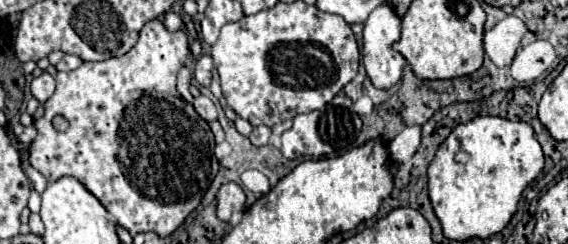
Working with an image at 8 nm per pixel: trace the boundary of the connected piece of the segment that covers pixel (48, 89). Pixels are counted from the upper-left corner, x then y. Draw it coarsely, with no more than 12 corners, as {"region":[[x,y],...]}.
{"region":[[43,71],[31,81],[31,93],[45,103],[55,91],[55,77]]}

